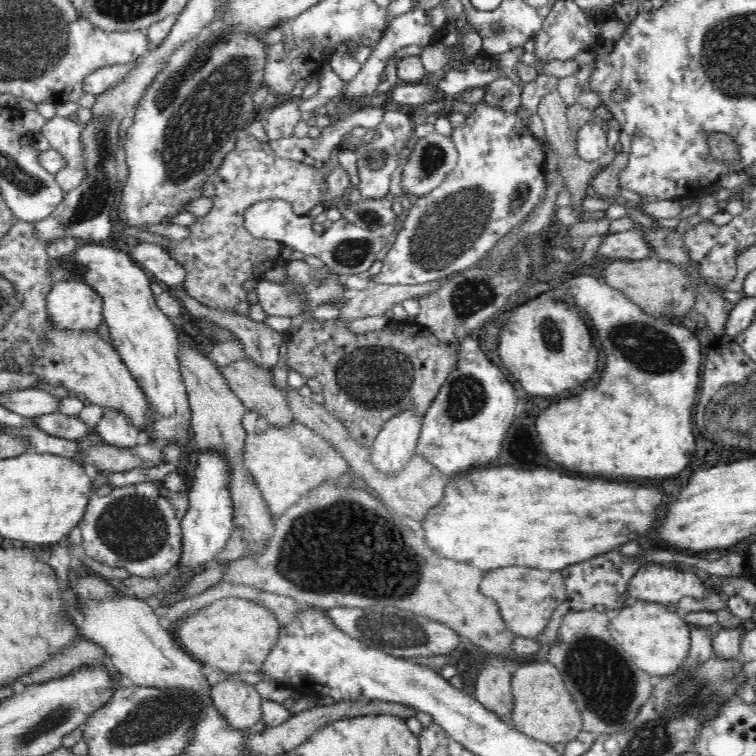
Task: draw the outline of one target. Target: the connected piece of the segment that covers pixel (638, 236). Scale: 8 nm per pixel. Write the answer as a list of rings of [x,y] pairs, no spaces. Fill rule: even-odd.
[[[630,229],[622,232],[607,233],[604,236],[597,254],[608,258],[644,260],[656,257],[654,249],[644,241],[644,233]]]

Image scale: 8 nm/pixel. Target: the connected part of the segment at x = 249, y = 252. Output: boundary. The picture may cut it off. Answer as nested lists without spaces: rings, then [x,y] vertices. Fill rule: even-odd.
[[[254,135],[238,136],[234,150],[230,150],[216,170],[213,180],[215,194],[212,210],[188,227],[190,236],[184,240],[171,240],[163,248],[170,257],[186,269],[183,283],[187,294],[202,306],[221,312],[234,312],[249,317],[248,293],[252,282],[265,278],[276,264],[282,246],[276,241],[256,238],[244,226],[244,214],[254,202],[280,199],[292,204],[296,215],[308,214],[314,206],[323,203],[324,167],[316,168],[302,161],[280,158],[269,143],[260,142]]]

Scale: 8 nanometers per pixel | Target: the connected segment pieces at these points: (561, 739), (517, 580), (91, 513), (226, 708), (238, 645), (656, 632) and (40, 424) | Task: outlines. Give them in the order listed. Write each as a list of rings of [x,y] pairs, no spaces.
[[[550,661],[522,664],[512,673],[511,683],[514,708],[507,722],[518,732],[553,746],[575,739],[583,730],[582,717],[576,700],[566,688],[560,671]]]
[[[524,566],[484,572],[480,590],[498,603],[503,621],[512,634],[530,639],[535,639],[548,626],[554,610],[566,598],[564,577],[560,571]]]
[[[163,481],[142,483],[136,495],[118,496],[110,484],[93,490],[80,524],[82,547],[88,557],[114,568],[127,570],[132,577],[158,578],[178,566],[182,556],[181,524],[189,507],[188,489],[171,492]]]
[[[220,679],[210,686],[210,697],[214,708],[236,730],[248,730],[262,720],[260,694],[254,688],[238,679]]]
[[[226,597],[190,612],[182,622],[171,630],[176,632],[183,650],[186,650],[201,664],[210,664],[221,671],[223,675],[225,673],[235,674],[240,671],[245,674],[258,673],[278,640],[280,626],[280,621],[270,609],[245,598]]]
[[[630,601],[609,622],[611,637],[632,657],[634,664],[653,678],[672,674],[685,662],[690,647],[690,629],[678,613],[659,602]]]
[[[60,412],[34,418],[34,423],[43,432],[68,440],[80,440],[93,432],[78,417],[67,416]]]

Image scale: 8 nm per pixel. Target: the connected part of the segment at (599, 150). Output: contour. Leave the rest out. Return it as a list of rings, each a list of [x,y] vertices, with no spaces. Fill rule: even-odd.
[[[588,121],[576,132],[577,153],[586,162],[594,163],[608,150],[607,132],[594,121]]]

